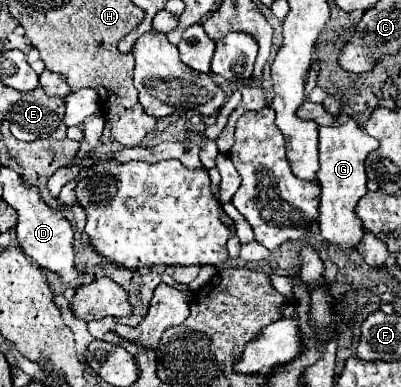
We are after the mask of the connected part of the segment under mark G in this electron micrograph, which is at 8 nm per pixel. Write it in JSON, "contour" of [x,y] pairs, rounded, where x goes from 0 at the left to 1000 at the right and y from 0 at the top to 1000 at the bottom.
{"contour":[[[860,305],[830,326],[796,331],[796,444],[791,465],[800,475],[800,558],[796,589],[815,625],[830,625],[845,646],[890,641],[905,620],[905,579],[890,563],[885,532],[920,496],[910,455],[910,408],[940,382],[940,362],[925,357],[905,326],[885,310]]]}

